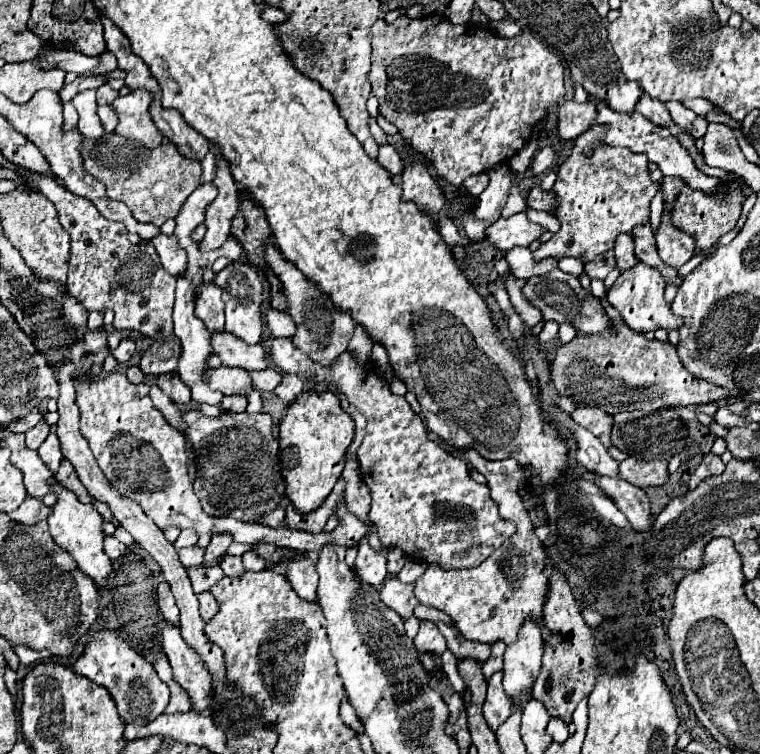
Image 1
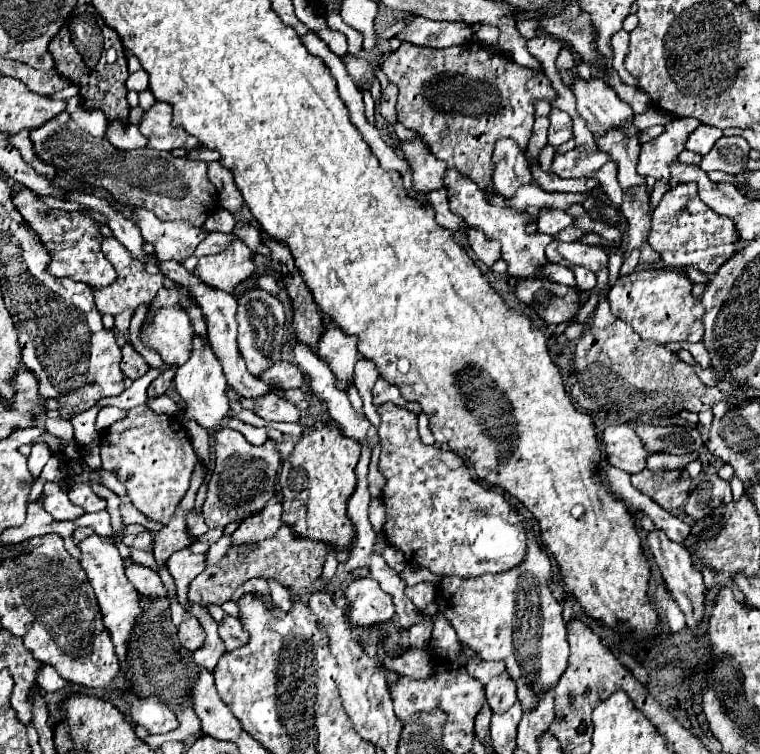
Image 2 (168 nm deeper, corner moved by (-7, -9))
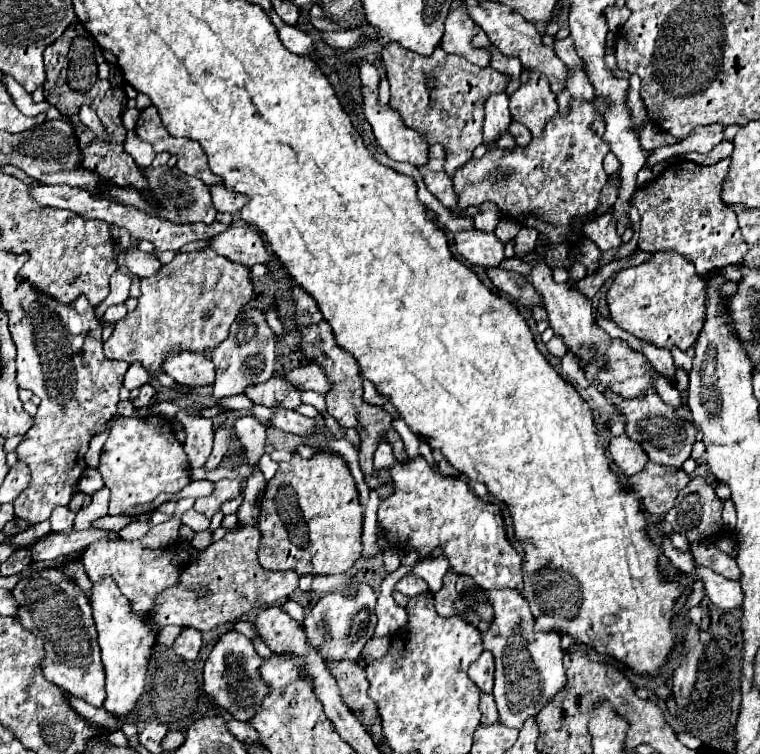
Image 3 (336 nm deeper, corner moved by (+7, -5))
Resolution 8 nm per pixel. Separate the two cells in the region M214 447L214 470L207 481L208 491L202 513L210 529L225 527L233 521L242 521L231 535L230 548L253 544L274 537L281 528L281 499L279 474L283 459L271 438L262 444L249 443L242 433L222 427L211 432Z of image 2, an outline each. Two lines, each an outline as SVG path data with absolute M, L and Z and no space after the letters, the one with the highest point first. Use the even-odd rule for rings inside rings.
M222 427L211 432L211 447L214 447L214 470L207 481L208 491L202 513L210 529L225 527L233 521L245 521L265 508L273 497L280 497L279 474L283 459L271 438L262 444L249 443L242 433Z
M273 497L265 508L240 523L240 527L231 535L230 548L238 548L240 545L253 544L274 537L281 528L281 513L283 513L281 499Z

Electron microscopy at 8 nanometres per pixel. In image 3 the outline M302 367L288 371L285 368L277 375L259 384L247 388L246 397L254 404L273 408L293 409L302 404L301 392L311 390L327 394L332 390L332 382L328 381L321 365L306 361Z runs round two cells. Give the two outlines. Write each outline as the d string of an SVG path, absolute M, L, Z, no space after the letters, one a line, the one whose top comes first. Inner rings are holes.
M311 361L302 363L306 365L302 365L294 371L288 371L289 368L285 368L277 375L287 377L288 381L292 382L292 385L295 385L296 389L301 392L306 390L323 394L331 392L332 382L328 381L321 365Z
M273 375L272 378L247 388L246 397L254 404L273 408L293 409L299 408L302 404L301 391L296 389L287 377Z

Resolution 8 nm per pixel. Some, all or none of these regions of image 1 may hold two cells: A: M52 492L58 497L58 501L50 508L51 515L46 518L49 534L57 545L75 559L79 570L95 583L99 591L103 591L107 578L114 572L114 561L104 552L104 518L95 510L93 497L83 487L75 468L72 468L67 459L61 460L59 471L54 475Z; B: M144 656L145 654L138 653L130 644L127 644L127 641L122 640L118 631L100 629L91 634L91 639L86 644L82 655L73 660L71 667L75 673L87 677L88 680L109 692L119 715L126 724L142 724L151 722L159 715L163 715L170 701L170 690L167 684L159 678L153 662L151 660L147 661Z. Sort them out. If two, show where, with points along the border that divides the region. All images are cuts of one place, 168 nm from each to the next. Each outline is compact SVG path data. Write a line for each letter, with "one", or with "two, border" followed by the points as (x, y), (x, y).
A: two, border (54, 481), (57, 481), (71, 491), (83, 503), (91, 503)
B: one

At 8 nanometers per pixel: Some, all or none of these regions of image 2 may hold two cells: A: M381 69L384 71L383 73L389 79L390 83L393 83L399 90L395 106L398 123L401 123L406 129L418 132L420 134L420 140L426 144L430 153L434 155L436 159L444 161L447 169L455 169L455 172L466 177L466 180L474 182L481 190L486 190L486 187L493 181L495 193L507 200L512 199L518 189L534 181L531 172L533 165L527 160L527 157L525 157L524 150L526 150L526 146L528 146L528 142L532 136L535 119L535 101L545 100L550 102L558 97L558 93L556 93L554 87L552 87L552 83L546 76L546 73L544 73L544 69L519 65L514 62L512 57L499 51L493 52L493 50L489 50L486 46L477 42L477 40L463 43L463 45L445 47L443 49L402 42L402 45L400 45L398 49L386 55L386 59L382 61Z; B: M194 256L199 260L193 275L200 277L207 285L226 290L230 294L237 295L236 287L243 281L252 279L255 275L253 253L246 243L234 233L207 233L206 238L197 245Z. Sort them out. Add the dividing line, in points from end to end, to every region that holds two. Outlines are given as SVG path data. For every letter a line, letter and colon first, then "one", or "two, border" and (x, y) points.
A: two, border (523, 150), (511, 139), (501, 139), (493, 149), (495, 161), (492, 175), (493, 180)
B: two, border (232, 234), (232, 239), (225, 248), (215, 254), (205, 254), (199, 258)

